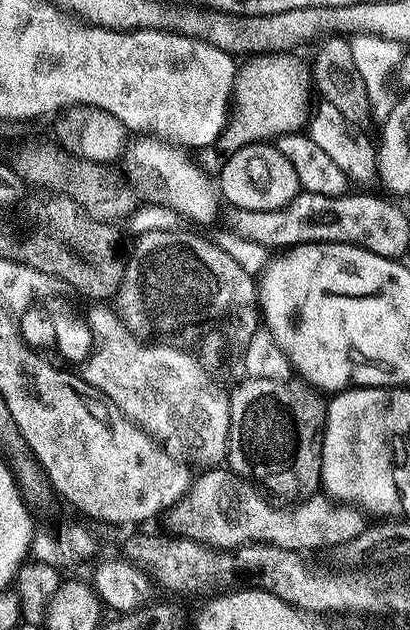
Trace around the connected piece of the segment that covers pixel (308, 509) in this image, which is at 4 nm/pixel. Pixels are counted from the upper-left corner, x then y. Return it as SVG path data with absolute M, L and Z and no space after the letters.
M207 469L203 480L168 507L167 527L172 536L194 539L209 547L234 549L247 543L272 543L274 547L312 553L322 547L354 544L355 538L369 525L369 519L358 506L336 501L326 494L316 493L295 501L292 507L274 507L254 483L242 479L230 469Z

